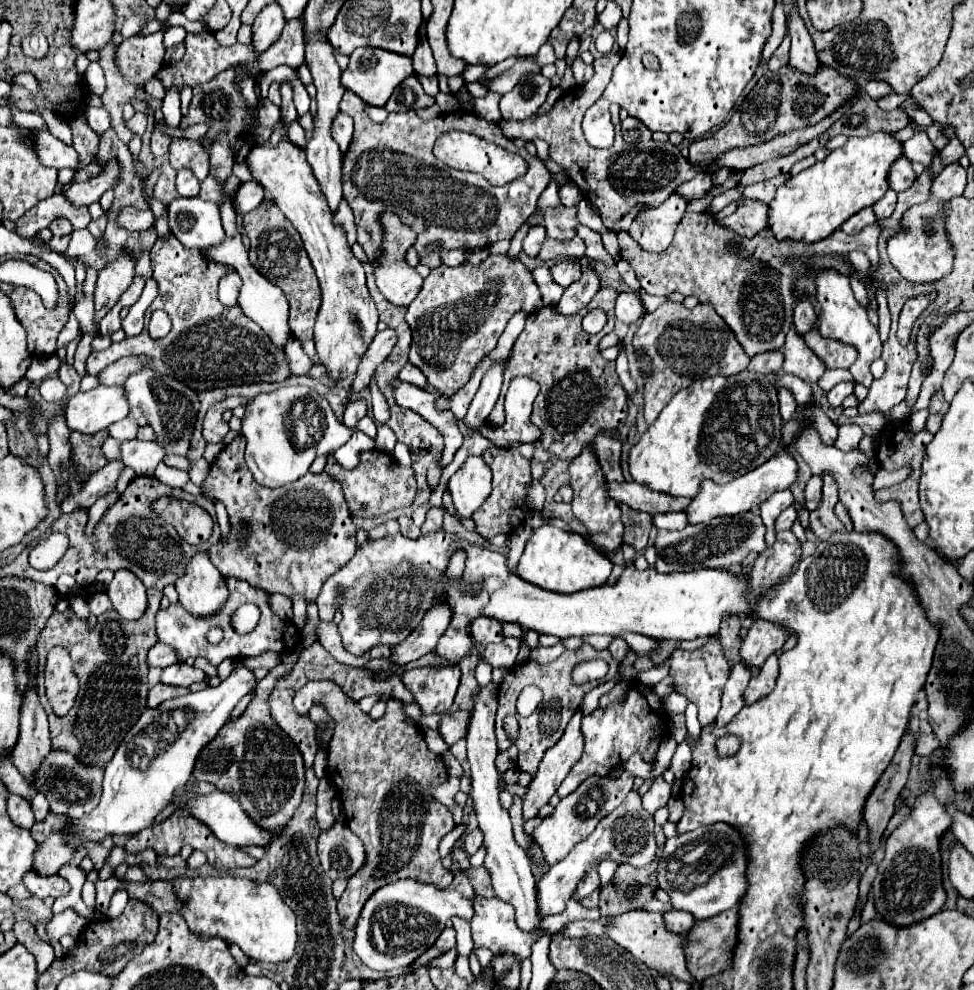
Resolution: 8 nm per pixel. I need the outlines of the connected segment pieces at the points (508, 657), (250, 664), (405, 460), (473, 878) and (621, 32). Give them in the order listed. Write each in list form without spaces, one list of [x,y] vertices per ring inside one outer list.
[[[505,637],[501,643],[485,645],[483,657],[491,667],[507,667],[515,665],[515,657],[519,651],[519,641],[515,637]]]
[[[266,651],[257,657],[246,658],[242,663],[249,669],[273,669],[280,662],[280,656],[273,651]]]
[[[397,442],[393,450],[392,456],[394,459],[396,459],[397,463],[402,466],[406,467],[412,465],[410,449],[403,443]]]
[[[485,867],[469,871],[469,881],[471,881],[477,895],[495,897],[495,889],[491,887],[491,877],[489,877],[489,871],[485,871]]]
[[[622,18],[617,25],[617,42],[620,48],[620,51],[623,52],[627,42],[629,34],[629,24],[627,19]]]

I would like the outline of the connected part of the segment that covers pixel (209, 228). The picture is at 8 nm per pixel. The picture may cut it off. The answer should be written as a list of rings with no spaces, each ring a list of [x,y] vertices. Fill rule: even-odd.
[[[179,197],[169,205],[169,229],[185,247],[195,249],[217,247],[225,239],[219,207],[199,197]]]

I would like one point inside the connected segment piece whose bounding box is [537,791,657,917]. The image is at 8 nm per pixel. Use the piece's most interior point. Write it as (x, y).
(626, 835)

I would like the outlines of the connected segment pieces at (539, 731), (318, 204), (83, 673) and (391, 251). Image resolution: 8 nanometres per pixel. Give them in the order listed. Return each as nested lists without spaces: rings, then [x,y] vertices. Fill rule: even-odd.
[[[583,643],[577,651],[565,651],[559,659],[555,659],[555,661],[549,663],[549,665],[539,665],[539,663],[535,663],[535,661],[527,661],[527,663],[523,663],[523,665],[515,665],[515,667],[509,671],[509,675],[505,677],[505,681],[503,681],[501,687],[499,687],[499,711],[497,711],[495,733],[497,733],[499,751],[509,749],[513,743],[517,745],[517,749],[519,749],[517,767],[519,767],[521,771],[529,771],[531,775],[535,773],[535,769],[537,769],[537,765],[539,765],[543,753],[545,753],[549,747],[553,747],[553,745],[559,741],[559,737],[563,735],[563,731],[565,731],[565,727],[567,727],[571,715],[573,715],[573,713],[577,711],[577,707],[581,705],[583,695],[585,695],[587,691],[591,691],[591,689],[599,683],[599,681],[591,681],[591,683],[585,683],[585,685],[573,685],[573,683],[569,681],[569,671],[573,669],[575,663],[579,663],[579,661],[589,661],[589,659],[597,659],[597,657],[601,657],[601,659],[605,659],[605,661],[609,663],[609,673],[607,673],[601,681],[613,679],[615,673],[619,671],[619,663],[613,659],[613,655],[609,653],[609,649],[597,651],[597,649],[593,649],[591,645],[587,645],[587,643]],[[527,685],[539,687],[539,689],[543,691],[543,701],[539,703],[539,707],[537,707],[529,717],[519,717],[517,711],[515,711],[515,701],[517,701],[521,689],[525,689]],[[505,715],[513,715],[513,717],[517,719],[517,723],[519,723],[519,733],[517,733],[515,741],[509,739],[509,735],[505,733],[505,727],[503,727]]]
[[[283,139],[275,147],[269,143],[261,143],[261,145],[257,145],[257,149],[253,149],[249,153],[247,161],[249,161],[249,169],[253,173],[253,179],[257,179],[263,185],[267,197],[275,199],[279,209],[295,225],[295,229],[299,231],[299,235],[303,239],[303,247],[315,267],[315,273],[317,273],[317,279],[321,285],[321,309],[319,309],[319,315],[315,321],[315,349],[317,349],[321,365],[325,367],[327,375],[333,381],[347,379],[347,377],[355,375],[363,353],[367,351],[369,343],[373,341],[373,337],[377,333],[377,321],[379,321],[375,303],[365,285],[363,263],[351,253],[351,245],[347,243],[345,229],[333,221],[333,211],[327,207],[327,199],[323,199],[323,191],[319,191],[319,183],[315,183],[315,175],[311,175],[311,165],[307,163],[305,151],[301,147],[297,147],[289,139]]]
[[[147,589],[149,605],[143,613],[143,619],[125,621],[107,611],[97,619],[95,629],[87,629],[83,619],[77,619],[73,609],[63,613],[53,613],[45,629],[39,635],[37,657],[39,657],[39,677],[37,685],[43,685],[43,663],[51,647],[65,647],[73,661],[75,675],[79,677],[81,689],[73,709],[57,717],[49,707],[49,731],[53,751],[71,751],[79,755],[79,761],[85,765],[99,765],[111,761],[111,755],[117,751],[125,733],[137,723],[139,715],[147,707],[147,651],[157,643],[155,633],[155,615],[163,593],[159,589]]]
[[[385,211],[385,213],[383,213],[381,223],[383,223],[383,227],[387,229],[387,239],[385,239],[385,243],[383,243],[383,249],[385,249],[385,251],[383,251],[381,267],[375,269],[377,287],[379,287],[379,291],[381,291],[393,305],[403,305],[403,307],[407,307],[407,305],[411,305],[411,301],[419,295],[419,291],[421,291],[423,285],[423,278],[419,277],[419,275],[413,271],[413,267],[409,267],[409,265],[405,263],[405,251],[413,245],[415,233],[413,233],[407,225],[403,225],[403,223],[399,221],[399,217],[393,215],[391,211]]]

